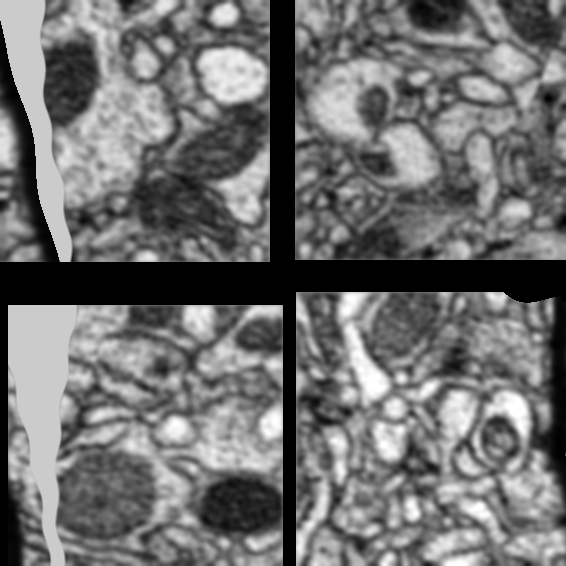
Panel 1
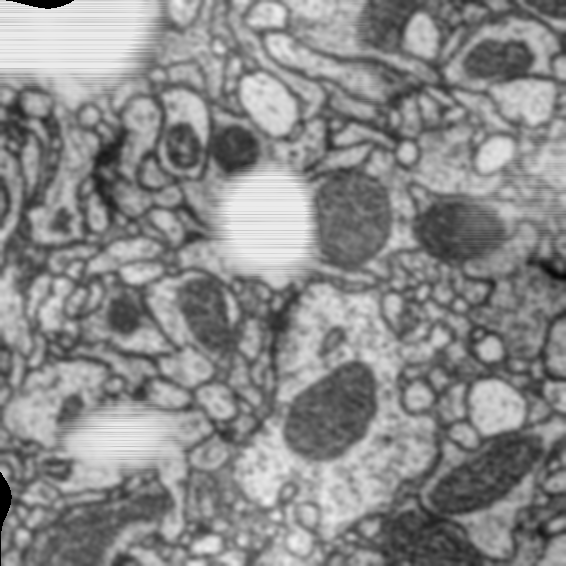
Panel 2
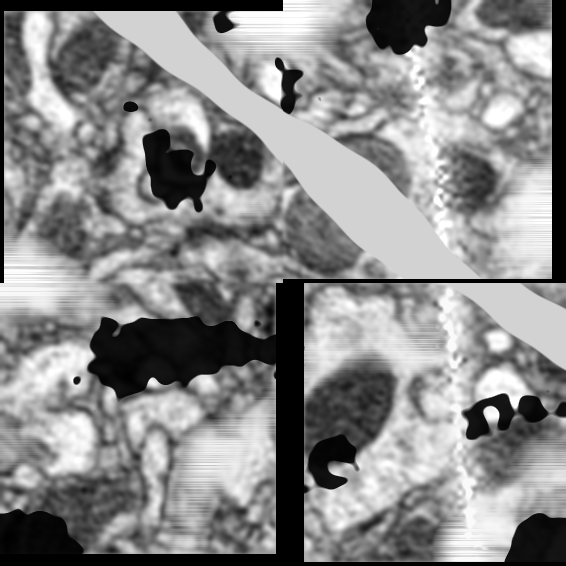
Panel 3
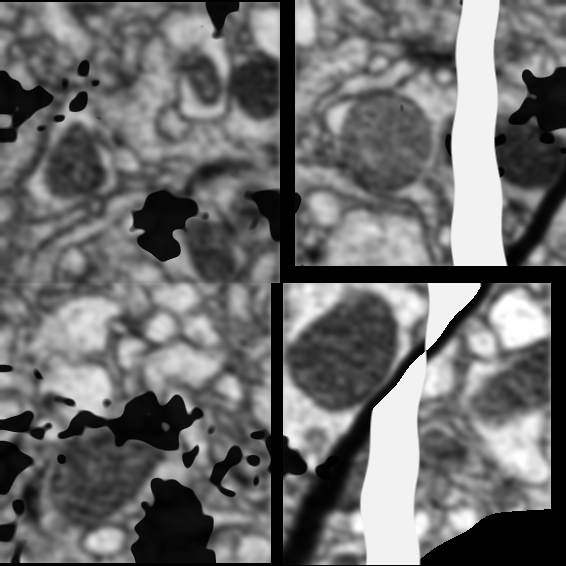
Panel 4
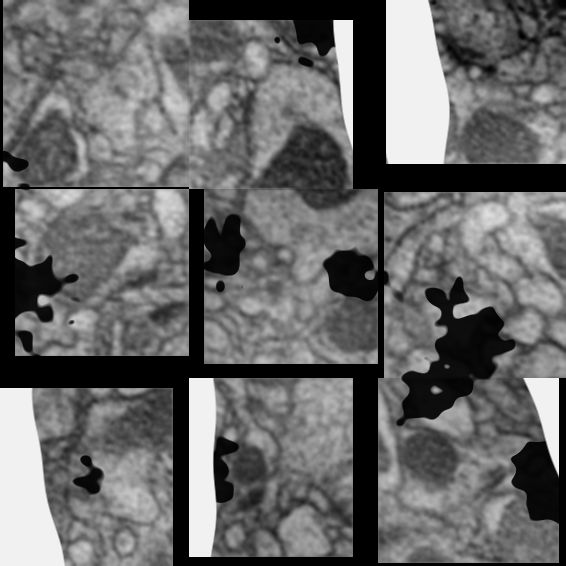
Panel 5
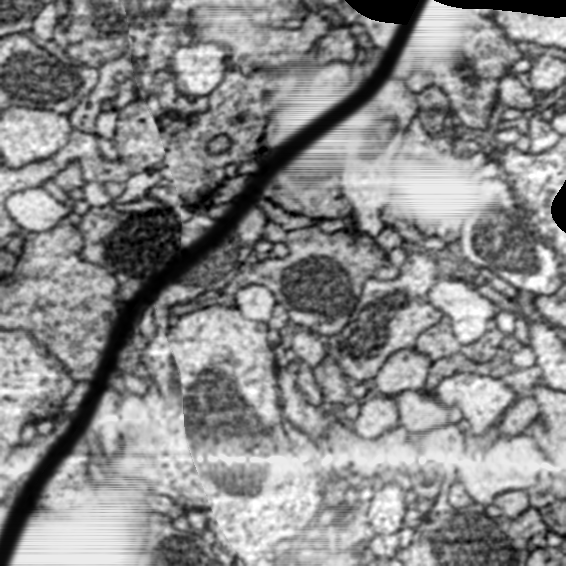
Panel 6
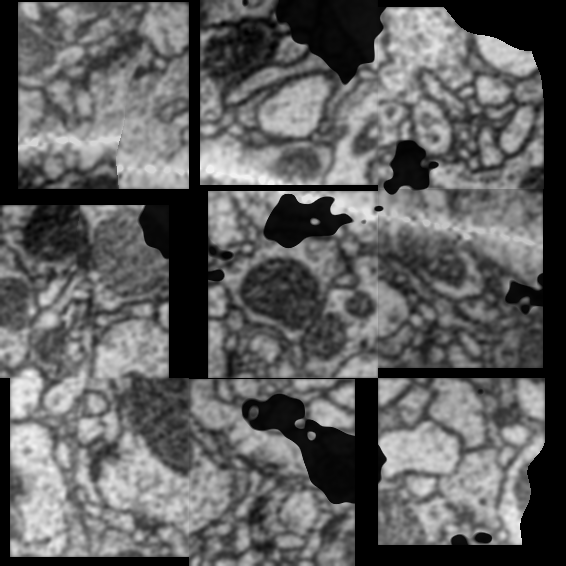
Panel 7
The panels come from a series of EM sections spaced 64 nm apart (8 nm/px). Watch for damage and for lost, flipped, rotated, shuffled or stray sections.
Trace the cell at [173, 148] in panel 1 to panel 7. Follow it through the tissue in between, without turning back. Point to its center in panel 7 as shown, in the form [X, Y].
[37, 485]

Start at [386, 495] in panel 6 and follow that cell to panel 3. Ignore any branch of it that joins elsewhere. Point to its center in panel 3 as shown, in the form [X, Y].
[154, 462]

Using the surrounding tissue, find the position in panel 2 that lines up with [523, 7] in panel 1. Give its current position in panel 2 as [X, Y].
[206, 316]

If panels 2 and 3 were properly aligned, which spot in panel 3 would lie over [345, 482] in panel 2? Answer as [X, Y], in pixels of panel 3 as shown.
[353, 487]

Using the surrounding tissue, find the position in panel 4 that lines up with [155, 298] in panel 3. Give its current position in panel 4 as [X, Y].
[172, 264]

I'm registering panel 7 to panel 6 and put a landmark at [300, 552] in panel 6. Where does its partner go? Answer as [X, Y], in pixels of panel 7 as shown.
[211, 546]

